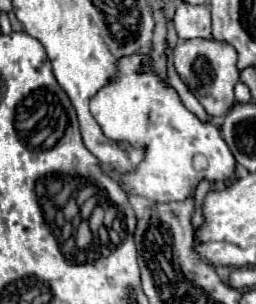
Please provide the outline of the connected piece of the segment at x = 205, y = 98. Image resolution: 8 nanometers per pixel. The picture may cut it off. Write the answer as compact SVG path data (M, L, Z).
M186 39L178 41L174 47L174 67L180 79L188 85L188 89L198 97L204 105L206 113L226 115L234 101L234 85L238 83L238 67L236 67L236 51L224 41L216 39Z

